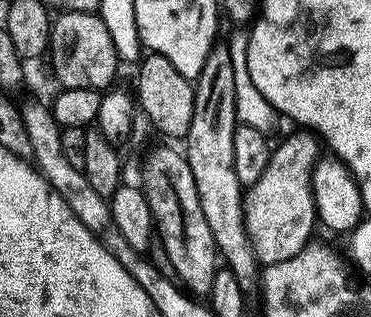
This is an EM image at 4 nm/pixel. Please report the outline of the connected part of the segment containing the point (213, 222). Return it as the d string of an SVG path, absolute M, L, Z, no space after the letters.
M227 43L213 44L206 66L202 66L202 74L194 82L194 87L194 118L190 118L190 130L186 137L190 174L194 174L194 186L198 190L202 214L206 214L210 234L214 234L216 251L234 278L238 278L241 288L248 290L251 284L257 283L258 261L244 231L242 185L238 174L234 174L234 130L238 121L234 62Z

